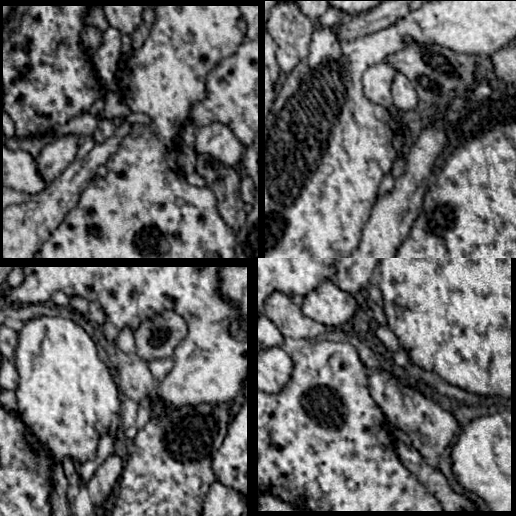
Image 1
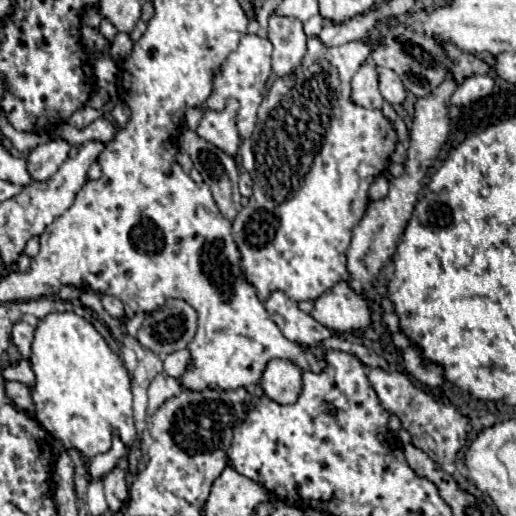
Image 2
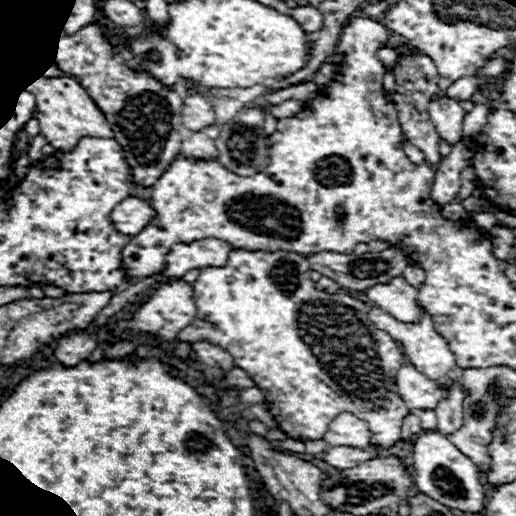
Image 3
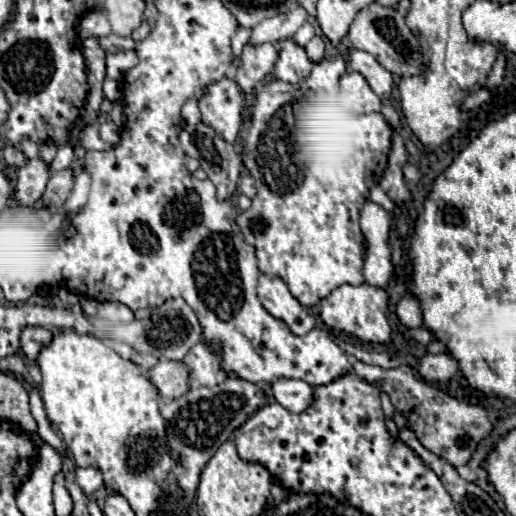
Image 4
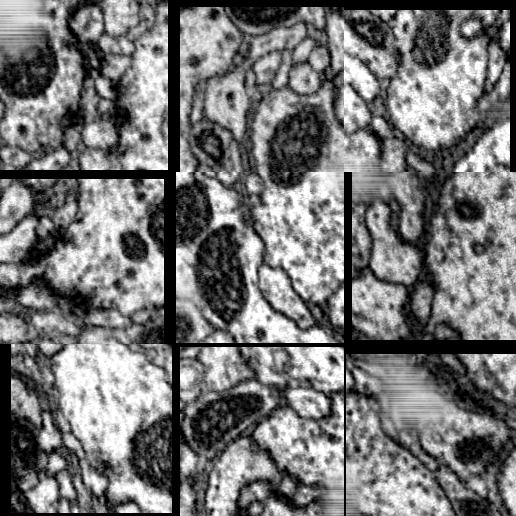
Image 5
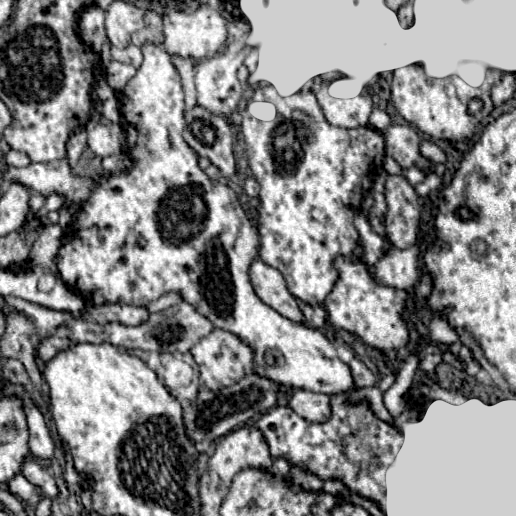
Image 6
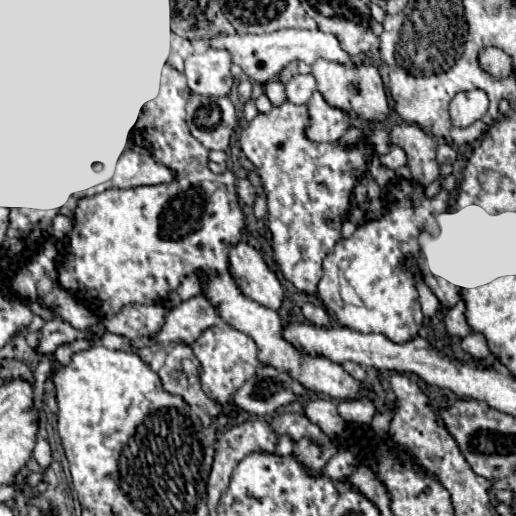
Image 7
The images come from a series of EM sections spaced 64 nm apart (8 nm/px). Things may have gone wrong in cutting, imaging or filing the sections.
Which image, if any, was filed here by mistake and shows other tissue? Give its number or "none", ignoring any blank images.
none

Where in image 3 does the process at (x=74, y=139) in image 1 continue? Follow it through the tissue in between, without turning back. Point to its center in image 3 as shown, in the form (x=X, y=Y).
(x=446, y=114)

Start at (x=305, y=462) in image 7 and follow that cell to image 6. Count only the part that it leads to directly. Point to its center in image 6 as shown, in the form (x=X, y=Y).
(x=311, y=484)

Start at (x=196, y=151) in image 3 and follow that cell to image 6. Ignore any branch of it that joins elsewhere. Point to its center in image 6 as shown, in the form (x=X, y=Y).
(x=223, y=358)

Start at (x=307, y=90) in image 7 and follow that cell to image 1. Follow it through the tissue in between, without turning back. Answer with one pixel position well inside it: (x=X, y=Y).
(x=293, y=33)

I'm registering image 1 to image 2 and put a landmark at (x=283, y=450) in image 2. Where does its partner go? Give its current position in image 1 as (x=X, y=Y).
(x=278, y=444)

